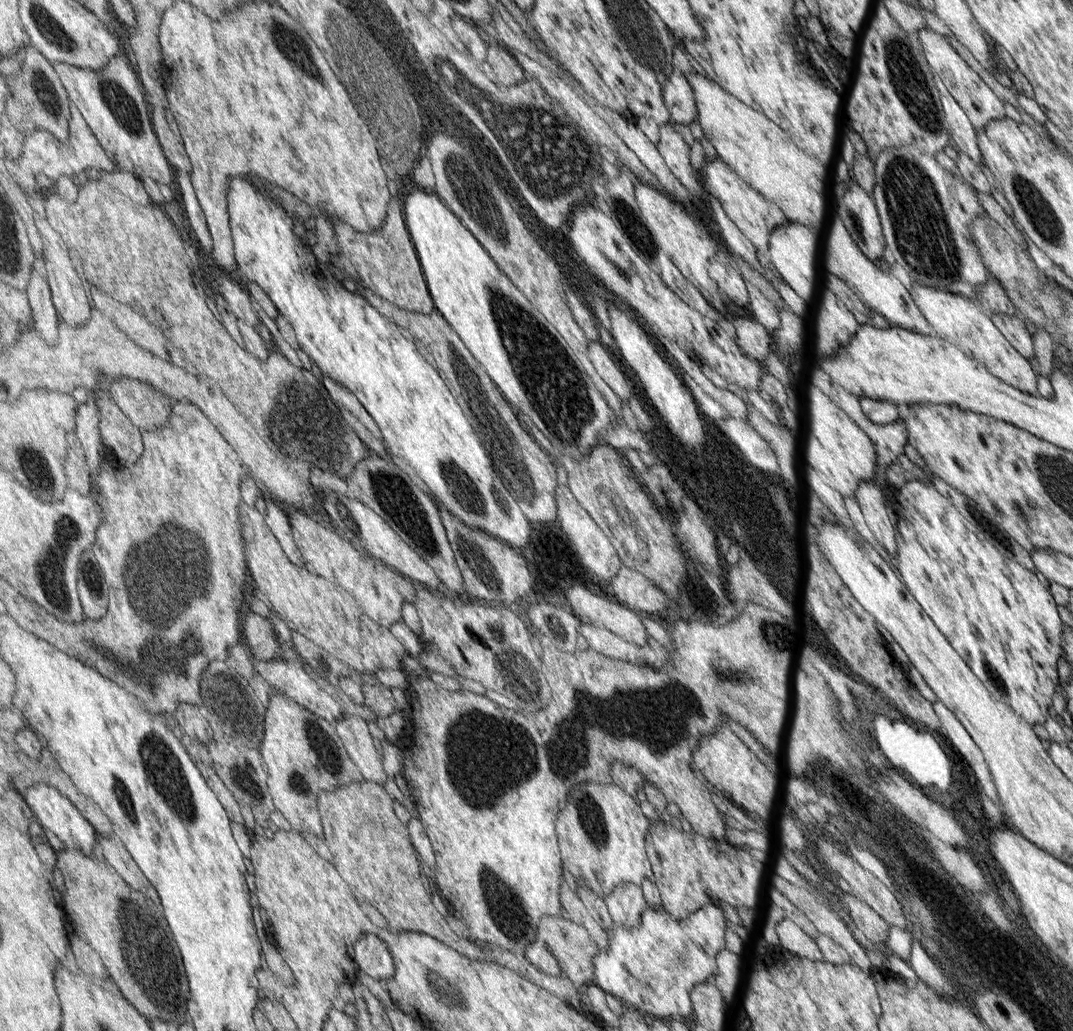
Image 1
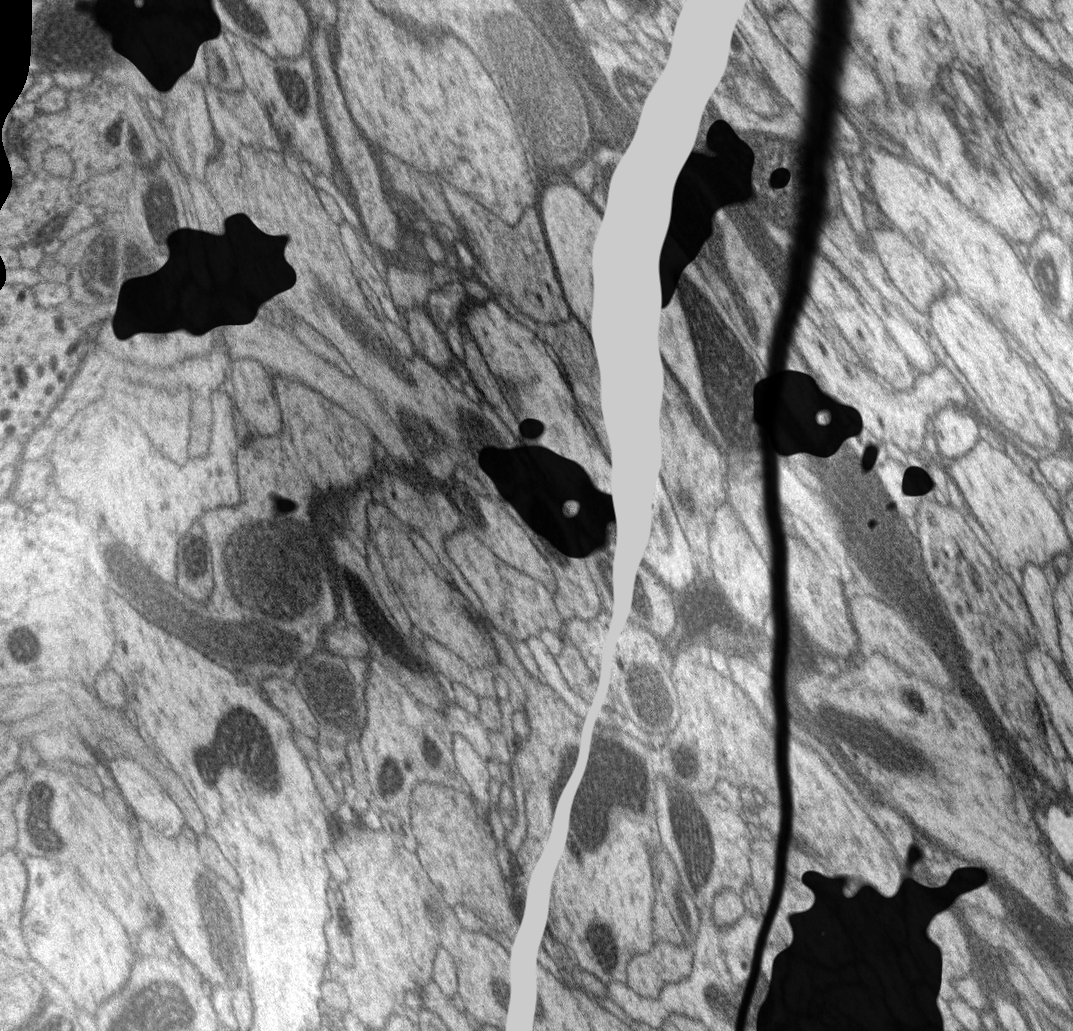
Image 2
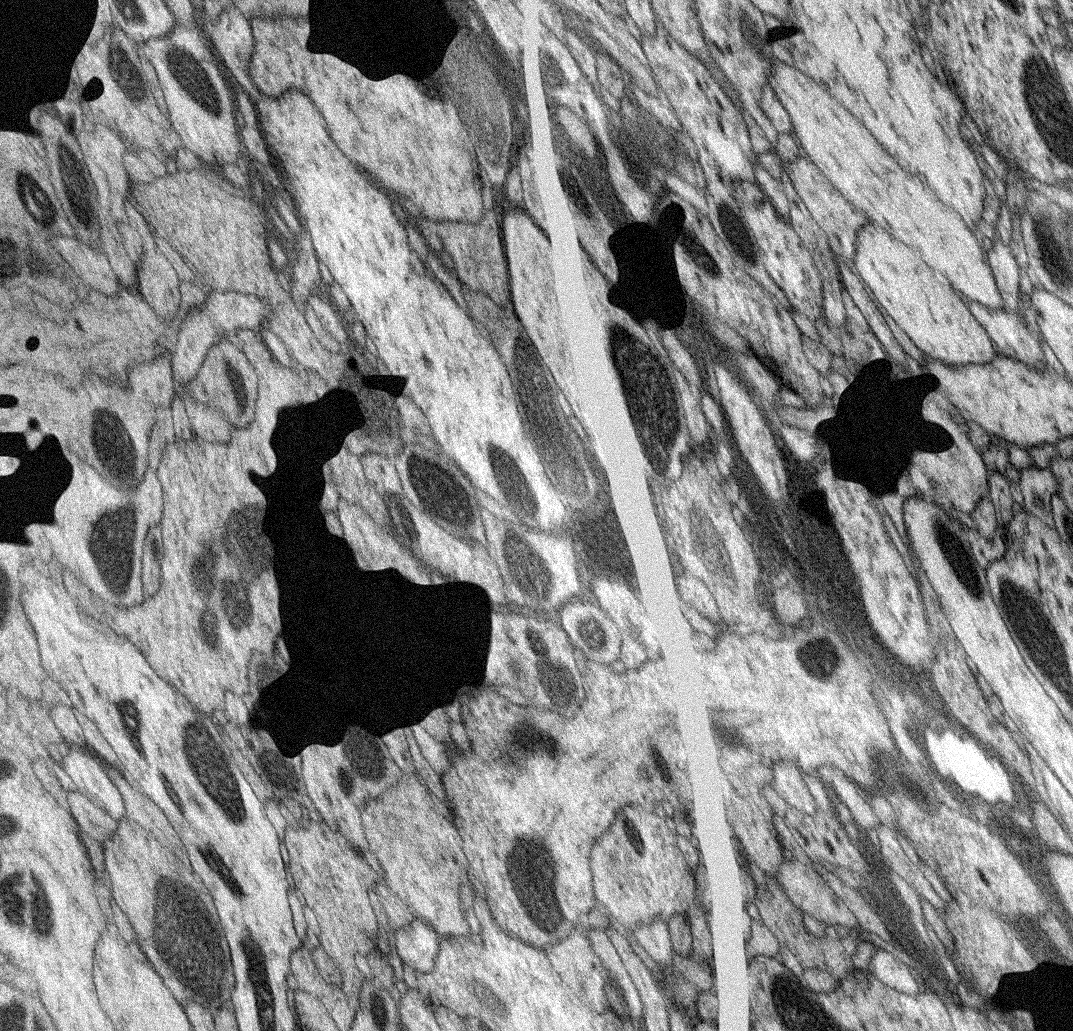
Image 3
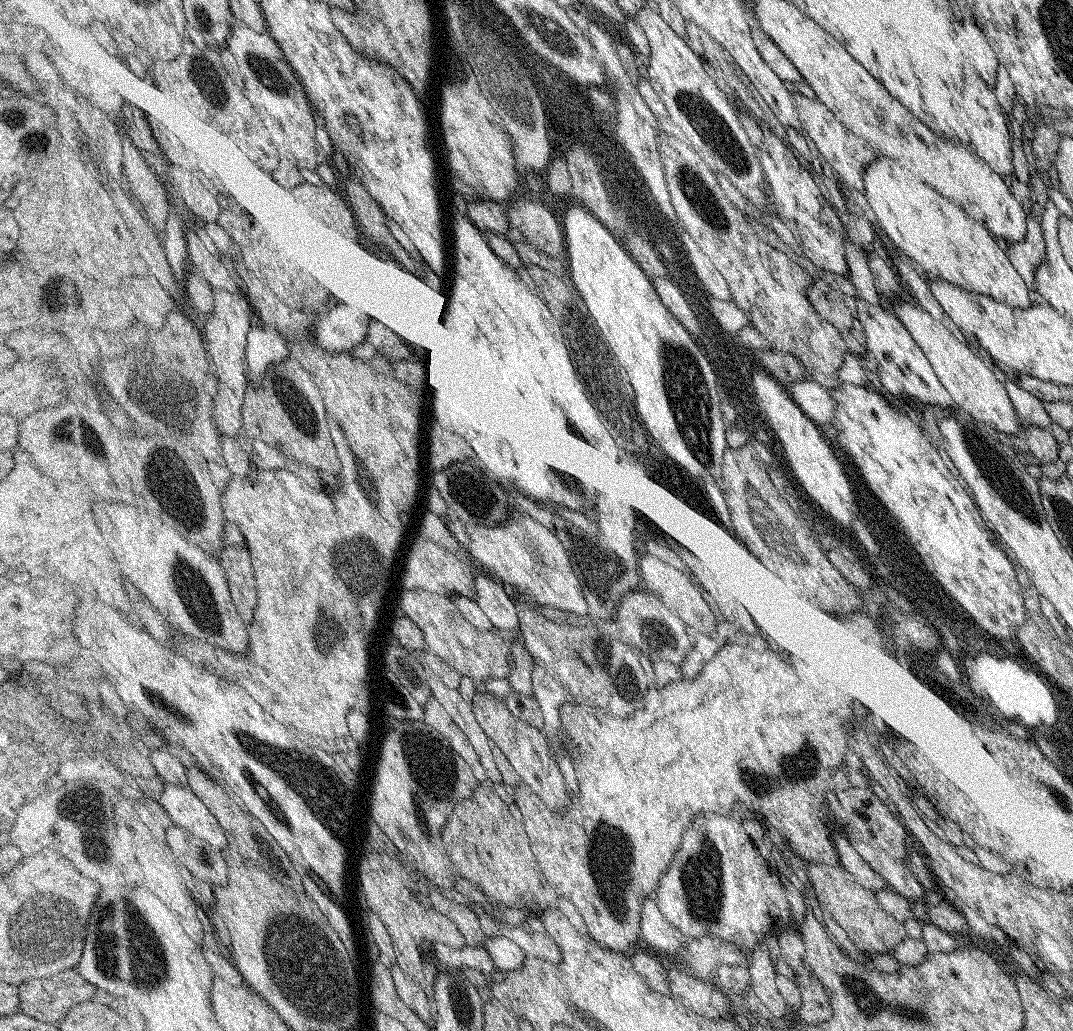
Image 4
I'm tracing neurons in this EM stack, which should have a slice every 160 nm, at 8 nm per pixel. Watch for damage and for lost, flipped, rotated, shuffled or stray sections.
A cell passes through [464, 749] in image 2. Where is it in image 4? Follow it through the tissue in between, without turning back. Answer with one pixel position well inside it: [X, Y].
[436, 716]

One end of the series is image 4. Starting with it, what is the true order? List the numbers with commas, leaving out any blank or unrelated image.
4, 3, 1, 2

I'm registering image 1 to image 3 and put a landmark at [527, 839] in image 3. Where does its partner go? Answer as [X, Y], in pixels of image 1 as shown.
[509, 847]

